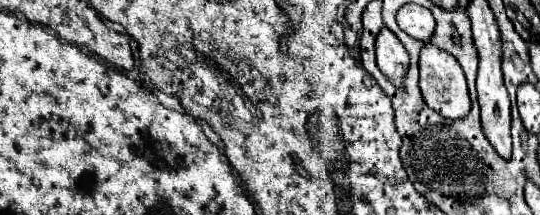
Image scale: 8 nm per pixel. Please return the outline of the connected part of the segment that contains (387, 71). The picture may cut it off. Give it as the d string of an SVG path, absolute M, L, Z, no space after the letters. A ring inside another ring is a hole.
M382 28L376 38L376 64L394 86L402 88L402 78L408 70L408 54L402 42L388 28Z

